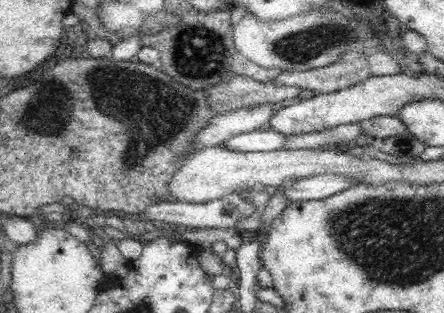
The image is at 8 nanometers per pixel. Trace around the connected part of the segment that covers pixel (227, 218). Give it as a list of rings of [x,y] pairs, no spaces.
[[[229,193],[221,198],[211,200],[206,203],[193,204],[183,201],[155,203],[153,206],[147,206],[145,212],[141,212],[140,216],[149,221],[162,223],[168,222],[169,224],[183,224],[192,229],[197,228],[236,228],[235,224],[244,218],[249,218],[253,214],[255,205],[251,200],[247,200],[243,195],[238,193]]]

